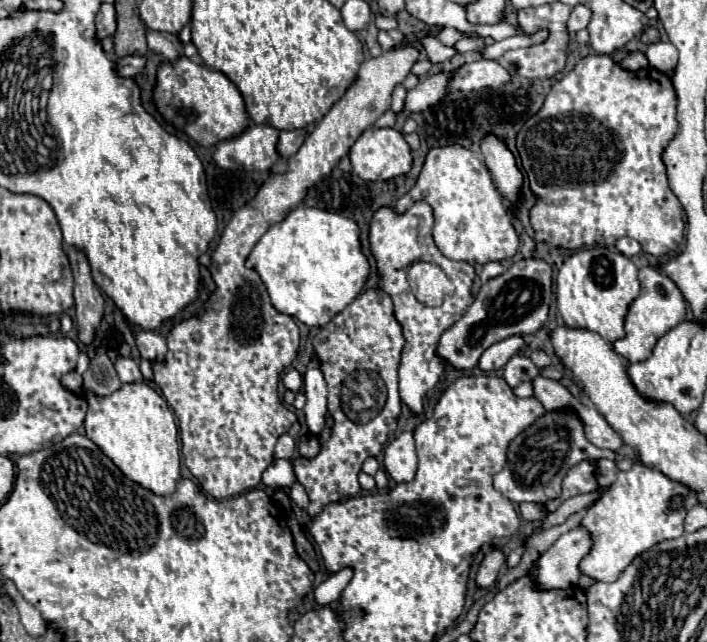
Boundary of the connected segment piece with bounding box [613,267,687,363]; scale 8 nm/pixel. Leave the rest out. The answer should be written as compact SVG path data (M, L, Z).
M643 267L639 269L639 281L641 281L641 295L629 307L625 319L625 337L613 343L613 349L631 363L649 359L657 339L661 339L667 331L683 323L687 315L687 303L683 299L683 293L667 275L659 273L653 267Z

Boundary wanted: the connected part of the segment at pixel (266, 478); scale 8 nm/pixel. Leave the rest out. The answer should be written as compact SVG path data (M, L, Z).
M275 459L263 473L263 483L267 487L291 487L297 481L293 463L289 459Z

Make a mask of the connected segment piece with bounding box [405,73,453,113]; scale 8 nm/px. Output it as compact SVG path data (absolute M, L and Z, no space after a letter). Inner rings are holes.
M439 73L433 77L425 77L413 91L407 91L405 111L415 113L431 107L431 103L437 103L447 93L447 79L453 73Z

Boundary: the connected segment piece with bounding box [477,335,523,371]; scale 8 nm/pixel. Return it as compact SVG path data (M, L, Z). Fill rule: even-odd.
M513 335L513 337L507 337L495 345L491 345L479 359L479 369L481 371L495 371L495 369L501 369L505 367L505 363L511 359L511 355L515 355L519 351L519 347L523 347L523 339Z

